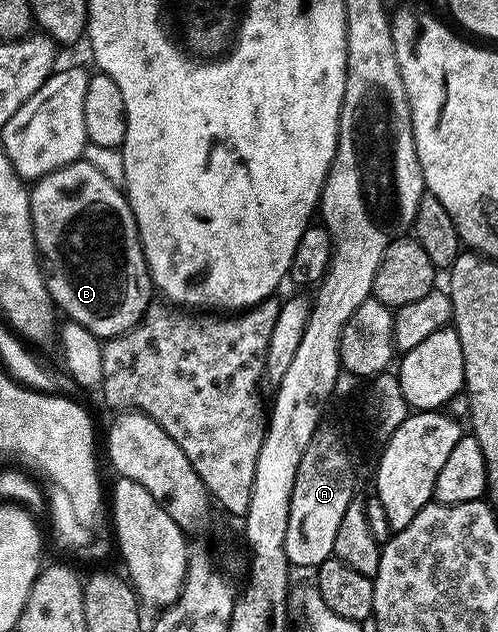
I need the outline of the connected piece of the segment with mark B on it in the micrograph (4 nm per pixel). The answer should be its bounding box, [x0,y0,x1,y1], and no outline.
[29,159,155,339]

